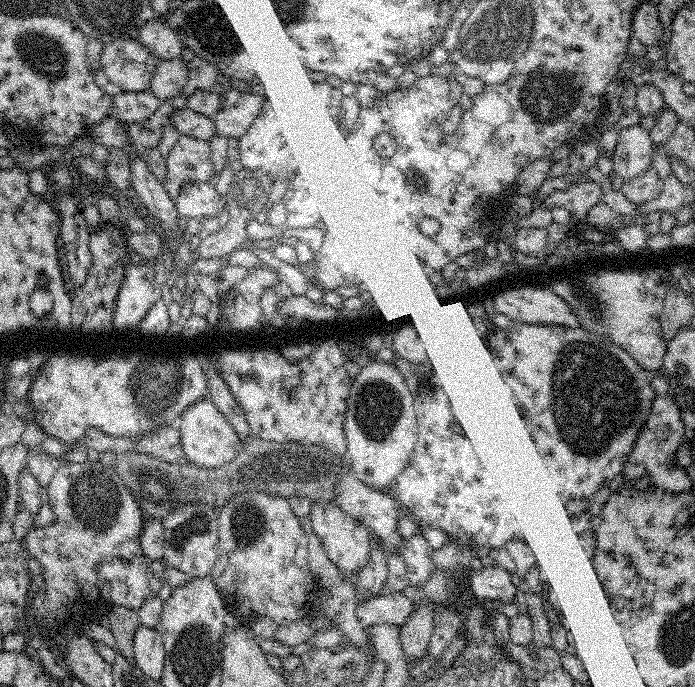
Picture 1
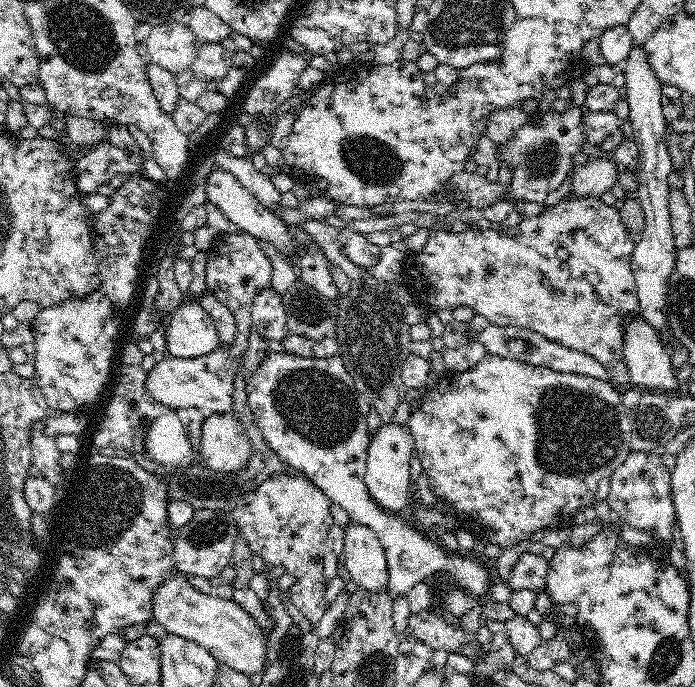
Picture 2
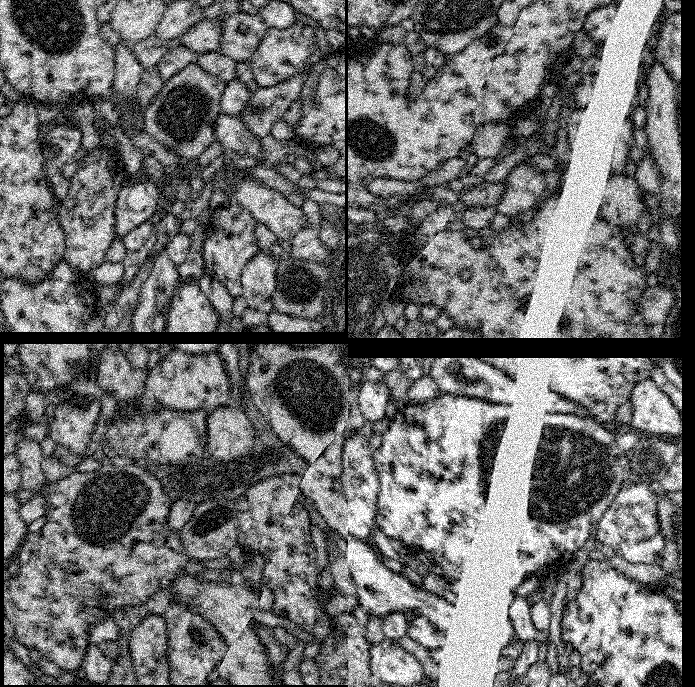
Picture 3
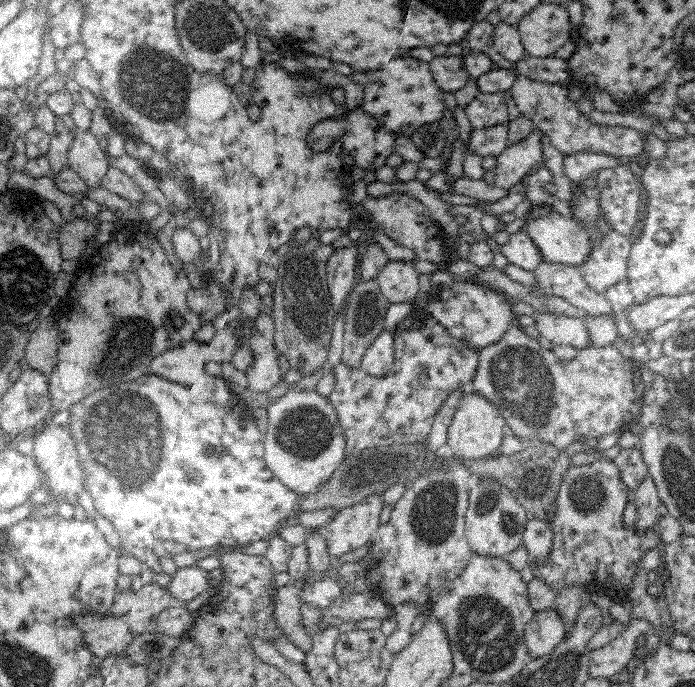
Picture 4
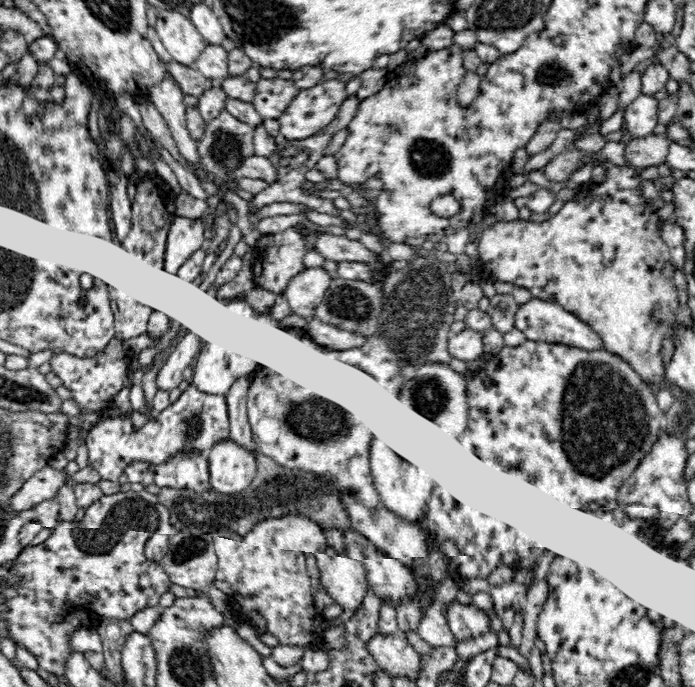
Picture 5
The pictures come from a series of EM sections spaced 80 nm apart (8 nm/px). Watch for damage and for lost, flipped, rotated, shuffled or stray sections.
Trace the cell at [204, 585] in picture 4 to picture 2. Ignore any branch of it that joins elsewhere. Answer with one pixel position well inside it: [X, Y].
[308, 411]

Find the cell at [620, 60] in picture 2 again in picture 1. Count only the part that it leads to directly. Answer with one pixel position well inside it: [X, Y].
[646, 29]

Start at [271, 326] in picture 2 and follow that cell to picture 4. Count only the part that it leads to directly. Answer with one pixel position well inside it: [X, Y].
[401, 282]

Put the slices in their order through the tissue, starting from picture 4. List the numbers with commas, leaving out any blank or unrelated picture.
4, 1, 5, 3, 2

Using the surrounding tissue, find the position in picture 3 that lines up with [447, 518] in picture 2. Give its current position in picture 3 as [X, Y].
[413, 556]

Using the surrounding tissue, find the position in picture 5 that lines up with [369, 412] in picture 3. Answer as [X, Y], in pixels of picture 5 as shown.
[456, 358]

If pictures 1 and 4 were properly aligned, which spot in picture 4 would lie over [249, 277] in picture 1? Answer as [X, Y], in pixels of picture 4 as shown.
[418, 210]

